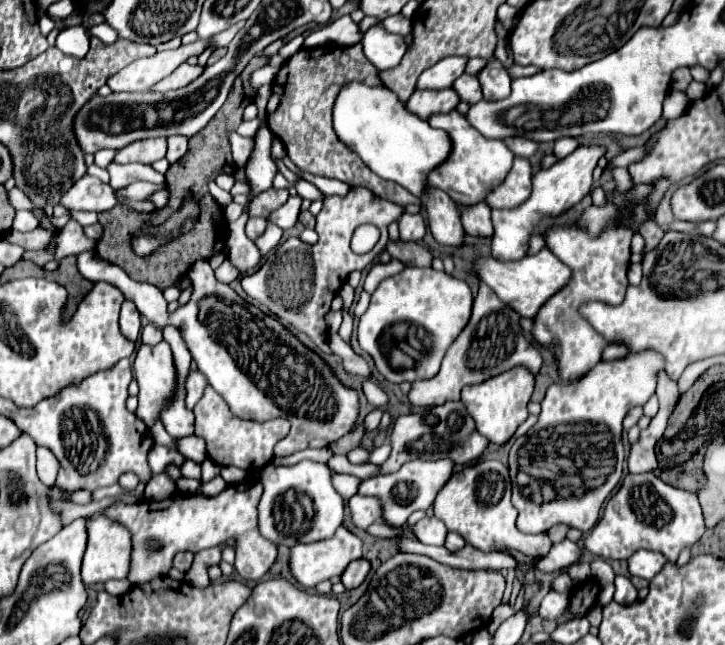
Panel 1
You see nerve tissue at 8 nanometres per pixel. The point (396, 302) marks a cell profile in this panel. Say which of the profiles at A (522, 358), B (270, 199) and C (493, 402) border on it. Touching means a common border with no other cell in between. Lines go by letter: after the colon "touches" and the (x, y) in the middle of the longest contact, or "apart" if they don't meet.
A: touches (448, 347)
B: apart
C: apart

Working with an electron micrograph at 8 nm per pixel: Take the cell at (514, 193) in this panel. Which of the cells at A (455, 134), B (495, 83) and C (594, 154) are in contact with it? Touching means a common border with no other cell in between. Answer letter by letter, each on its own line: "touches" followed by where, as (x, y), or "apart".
A: touches (501, 180)
B: apart
C: touches (522, 201)

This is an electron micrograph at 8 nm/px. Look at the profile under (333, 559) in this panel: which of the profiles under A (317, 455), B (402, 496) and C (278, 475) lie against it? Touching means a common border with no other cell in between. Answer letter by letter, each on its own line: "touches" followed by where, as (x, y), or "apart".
A: apart
B: apart
C: touches (315, 541)

